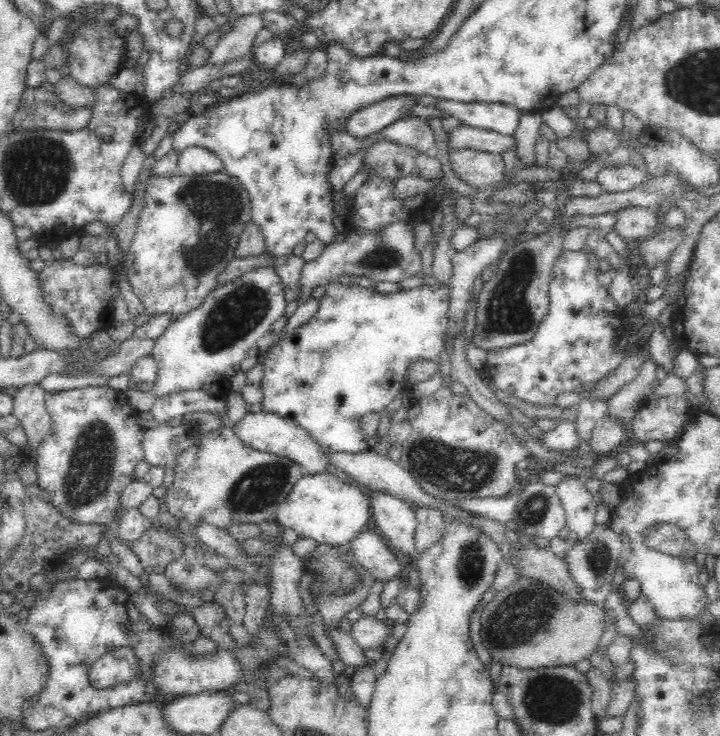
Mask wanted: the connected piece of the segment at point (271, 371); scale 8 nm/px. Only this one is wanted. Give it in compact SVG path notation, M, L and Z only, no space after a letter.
M337 279L324 285L325 293L320 299L316 314L298 327L292 334L287 334L281 338L281 341L274 345L268 354L262 354L264 361L264 378L260 384L264 393L264 402L262 408L264 412L269 412L279 417L290 419L298 426L308 431L308 434L322 447L324 452L346 452L356 454L368 450L367 439L364 431L360 429L360 420L363 416L370 412L381 412L388 407L401 393L403 396L409 395L411 392L411 384L409 382L409 366L416 361L433 360L437 361L440 350L442 350L442 340L444 340L444 332L447 331L448 319L448 287L442 284L441 287L433 285L428 287L422 283L421 285L410 290L401 290L392 294L380 295L371 287L362 287L350 283L346 279Z

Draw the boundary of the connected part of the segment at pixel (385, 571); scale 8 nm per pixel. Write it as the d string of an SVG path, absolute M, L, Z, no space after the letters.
M362 530L348 545L356 560L374 576L375 580L385 583L402 574L396 554L380 534Z

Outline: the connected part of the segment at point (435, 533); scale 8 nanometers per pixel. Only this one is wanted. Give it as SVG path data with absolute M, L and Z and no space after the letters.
M420 508L415 510L417 525L415 528L415 549L423 553L428 547L435 545L444 534L448 521L446 517L432 508Z

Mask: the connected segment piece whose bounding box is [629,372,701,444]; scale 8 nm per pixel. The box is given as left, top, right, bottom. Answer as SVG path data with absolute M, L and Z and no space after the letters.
M672 372L665 378L662 384L657 384L653 388L652 393L647 396L638 412L634 414L632 422L630 422L632 436L629 438L634 444L648 443L650 440L663 440L667 443L672 443L678 438L678 434L682 432L682 426L686 422L690 422L690 418L697 411L701 410L691 408L686 404L684 396L686 386L686 383Z

